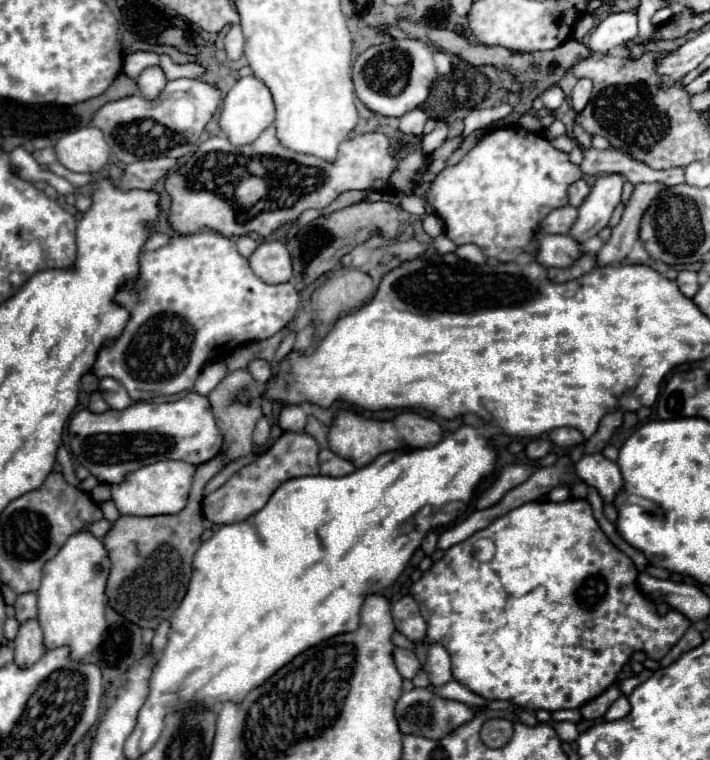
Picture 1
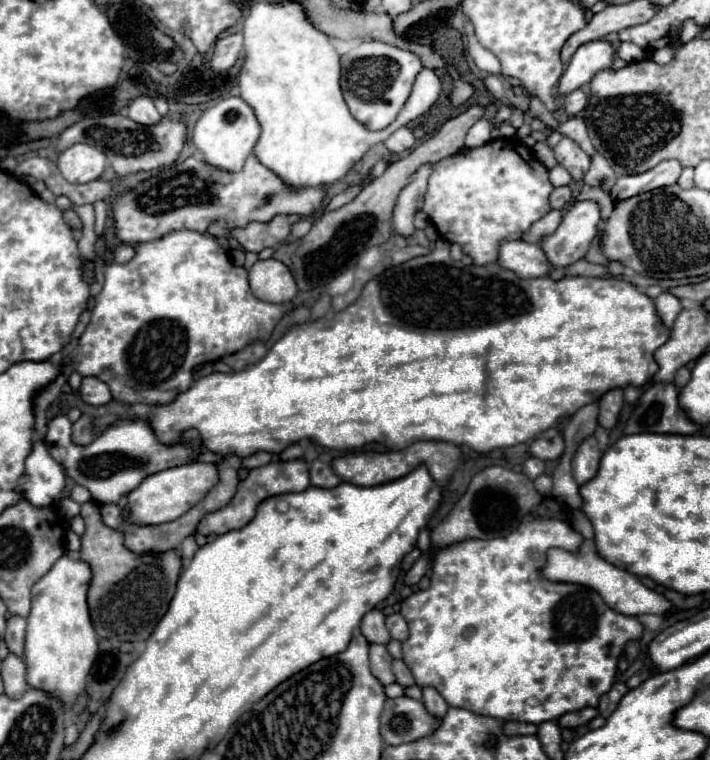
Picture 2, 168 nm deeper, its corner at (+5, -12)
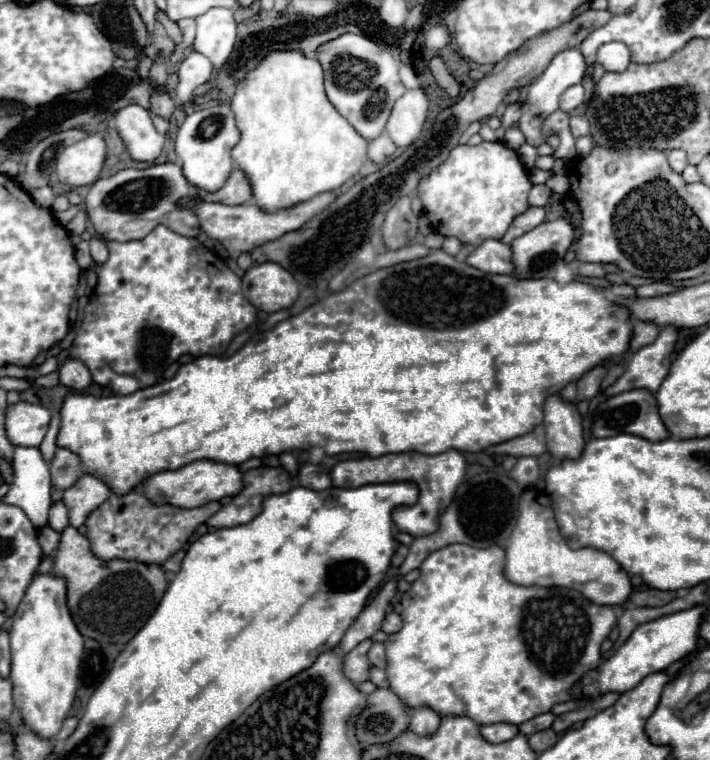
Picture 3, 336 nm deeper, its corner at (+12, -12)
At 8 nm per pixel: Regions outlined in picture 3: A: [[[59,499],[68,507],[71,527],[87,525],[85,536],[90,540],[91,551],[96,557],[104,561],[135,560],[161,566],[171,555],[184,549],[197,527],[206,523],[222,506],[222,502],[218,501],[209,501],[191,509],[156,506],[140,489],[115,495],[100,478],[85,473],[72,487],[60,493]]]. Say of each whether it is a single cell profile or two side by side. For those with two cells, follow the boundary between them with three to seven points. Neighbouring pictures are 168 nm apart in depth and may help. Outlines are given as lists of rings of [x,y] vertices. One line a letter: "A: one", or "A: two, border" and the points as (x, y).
A: two, border (113, 494), (87, 515), (84, 521), (85, 524)

